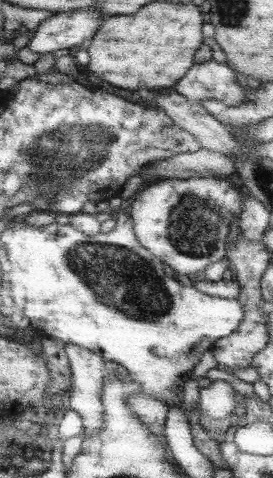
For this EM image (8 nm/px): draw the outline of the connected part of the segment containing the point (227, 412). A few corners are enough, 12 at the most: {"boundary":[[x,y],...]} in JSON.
{"boundary":[[210,381],[200,387],[200,415],[232,417],[241,396],[230,383]]}

